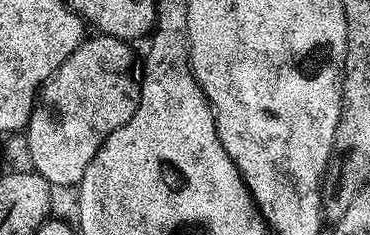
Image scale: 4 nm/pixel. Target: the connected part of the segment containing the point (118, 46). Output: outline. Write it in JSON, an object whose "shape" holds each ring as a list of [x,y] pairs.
{"shape":[[[94,34],[94,37],[83,39],[81,44],[64,58],[64,62],[51,74],[38,90],[34,109],[24,129],[27,148],[31,154],[33,171],[42,175],[52,186],[62,188],[77,186],[88,170],[88,162],[96,158],[100,146],[116,130],[120,130],[136,114],[138,105],[139,81],[130,73],[134,56],[130,53],[131,45],[115,36]]]}

